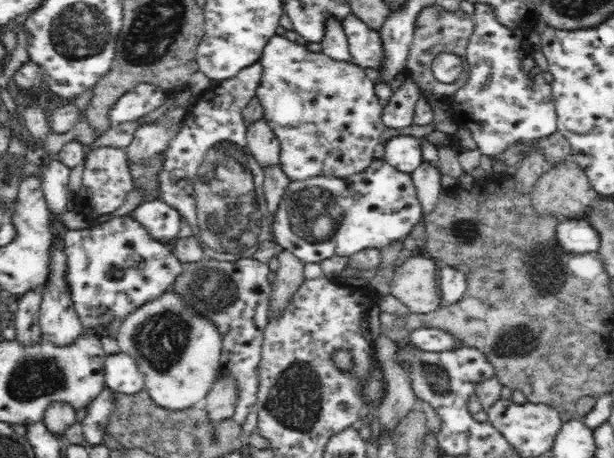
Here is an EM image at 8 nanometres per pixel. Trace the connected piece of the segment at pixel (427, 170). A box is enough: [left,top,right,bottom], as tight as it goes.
[411,161,444,214]

